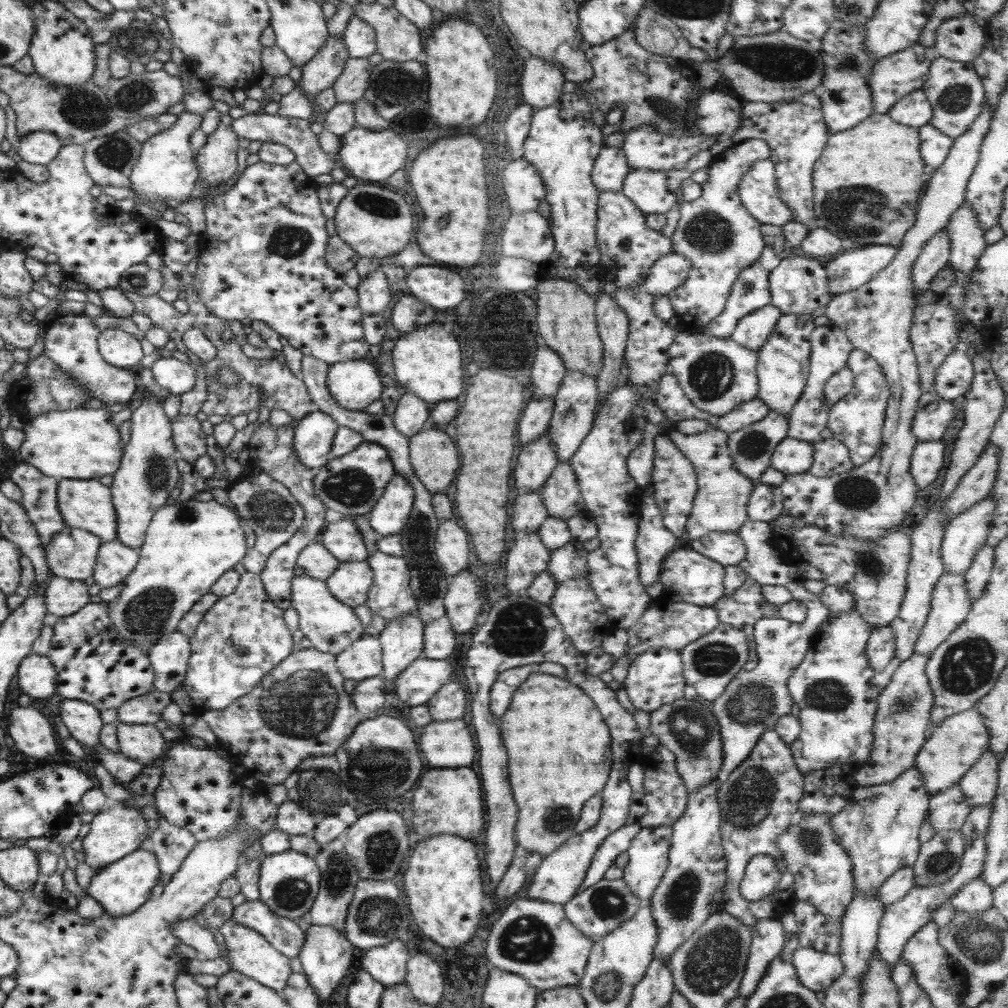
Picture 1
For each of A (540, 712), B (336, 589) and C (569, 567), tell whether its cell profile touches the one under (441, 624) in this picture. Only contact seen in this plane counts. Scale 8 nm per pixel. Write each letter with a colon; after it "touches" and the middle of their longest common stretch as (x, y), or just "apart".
A: apart
B: apart
C: apart

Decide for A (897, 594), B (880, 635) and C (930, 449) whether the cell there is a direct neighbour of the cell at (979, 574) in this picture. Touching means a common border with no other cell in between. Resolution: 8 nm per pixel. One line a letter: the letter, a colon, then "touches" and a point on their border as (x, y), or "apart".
A: apart
B: apart
C: apart

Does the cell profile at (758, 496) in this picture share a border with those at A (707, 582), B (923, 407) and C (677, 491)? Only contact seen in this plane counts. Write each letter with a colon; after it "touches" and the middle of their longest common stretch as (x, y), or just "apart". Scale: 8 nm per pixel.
A: apart
B: apart
C: apart

